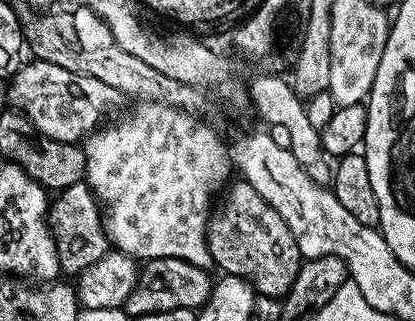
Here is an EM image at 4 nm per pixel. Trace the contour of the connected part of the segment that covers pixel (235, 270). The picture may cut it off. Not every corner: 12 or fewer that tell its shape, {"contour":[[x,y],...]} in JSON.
{"contour":[[246,181],[208,220],[224,274],[283,299],[302,263],[294,232]]}

